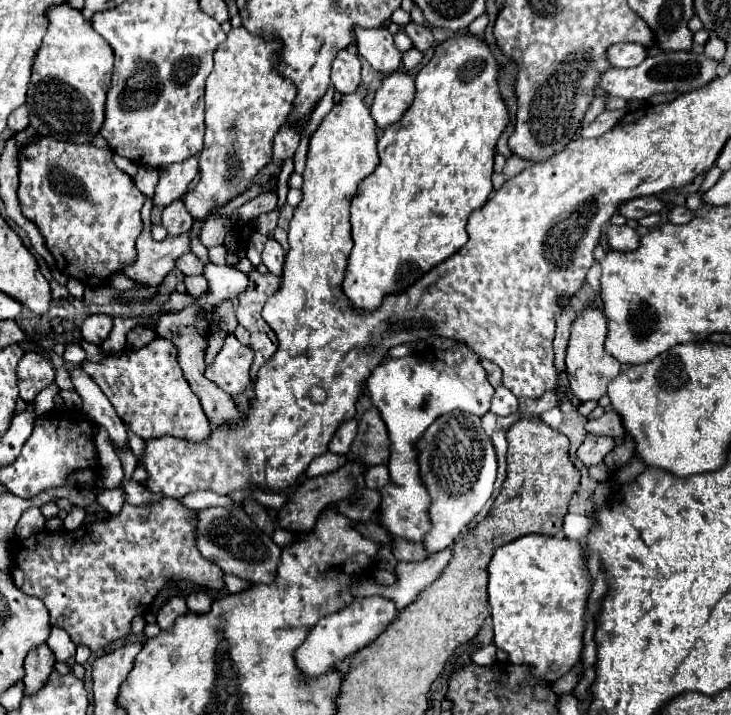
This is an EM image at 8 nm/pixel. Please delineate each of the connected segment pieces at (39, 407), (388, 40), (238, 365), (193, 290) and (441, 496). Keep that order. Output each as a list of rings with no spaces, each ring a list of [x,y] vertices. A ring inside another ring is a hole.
[[[49,385],[37,395],[37,399],[35,399],[35,413],[37,415],[43,415],[53,409],[53,397],[57,395],[57,391],[59,391],[57,385]]]
[[[353,27],[355,39],[357,39],[357,51],[363,59],[371,63],[377,71],[393,71],[401,63],[401,51],[393,43],[393,35],[387,27],[377,29],[363,29]]]
[[[227,335],[215,361],[205,369],[205,377],[219,385],[225,393],[237,395],[251,383],[249,369],[253,363],[253,349],[237,341],[235,335]]]
[[[195,275],[185,277],[185,287],[187,287],[187,293],[193,295],[193,297],[203,297],[209,291],[207,279],[205,277],[195,277]]]
[[[463,411],[439,415],[437,421],[433,421],[419,439],[417,451],[421,479],[425,481],[431,495],[429,515],[433,523],[423,543],[429,555],[433,555],[445,547],[451,547],[455,537],[467,529],[467,525],[491,497],[497,475],[497,457],[491,439],[481,427],[481,419]]]

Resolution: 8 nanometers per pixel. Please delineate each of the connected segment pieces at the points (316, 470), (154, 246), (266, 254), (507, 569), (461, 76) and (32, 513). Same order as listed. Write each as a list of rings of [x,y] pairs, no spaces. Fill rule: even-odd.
[[[323,453],[321,457],[311,461],[311,465],[306,470],[306,475],[308,478],[313,478],[315,475],[327,473],[329,469],[339,469],[341,463],[345,463],[345,461],[347,461],[345,457],[339,457],[339,455],[333,455],[333,453]]]
[[[146,198],[141,209],[143,233],[137,239],[137,261],[123,269],[125,275],[133,277],[147,287],[161,285],[165,275],[175,267],[175,259],[190,251],[189,234],[167,236],[161,242],[153,241],[151,235],[152,198]]]
[[[269,237],[267,243],[265,243],[265,249],[263,249],[263,265],[265,265],[273,275],[281,277],[283,259],[285,259],[283,247],[281,247],[273,237]]]
[[[523,535],[511,543],[501,545],[489,563],[489,607],[493,619],[493,643],[509,655],[515,665],[533,667],[537,679],[553,683],[577,665],[583,649],[583,613],[585,599],[591,589],[591,577],[585,569],[583,547],[577,541],[545,535]]]
[[[463,33],[461,37],[459,35],[453,35],[449,39],[445,39],[443,43],[439,43],[435,47],[435,53],[431,57],[431,61],[419,69],[417,77],[415,77],[415,85],[417,85],[417,93],[415,93],[415,99],[411,103],[411,107],[405,111],[405,115],[389,125],[379,141],[377,141],[377,153],[379,153],[379,165],[377,169],[361,181],[359,189],[357,189],[357,195],[353,197],[351,201],[351,227],[353,227],[353,251],[351,251],[351,257],[349,257],[349,265],[347,265],[347,275],[345,275],[345,281],[343,281],[343,291],[345,295],[349,297],[349,301],[353,303],[355,309],[365,309],[365,311],[375,311],[383,297],[389,295],[389,293],[397,293],[397,291],[405,291],[409,285],[413,285],[417,279],[421,279],[421,275],[425,275],[425,271],[431,271],[437,263],[445,261],[447,257],[451,257],[453,253],[457,253],[465,243],[467,243],[467,231],[465,231],[465,225],[467,225],[467,219],[469,215],[483,207],[485,201],[489,199],[491,191],[493,191],[493,183],[491,183],[491,175],[493,175],[493,157],[495,157],[495,145],[497,145],[497,139],[501,137],[501,133],[505,131],[507,123],[509,123],[509,109],[499,93],[499,63],[493,55],[493,51],[489,49],[489,45],[485,43],[485,39],[481,37],[475,37],[471,33]]]
[[[29,507],[29,509],[21,515],[21,519],[19,519],[19,523],[17,523],[17,527],[15,527],[15,535],[27,537],[27,535],[39,531],[41,527],[45,527],[45,517],[43,517],[41,509],[39,509],[39,507]]]

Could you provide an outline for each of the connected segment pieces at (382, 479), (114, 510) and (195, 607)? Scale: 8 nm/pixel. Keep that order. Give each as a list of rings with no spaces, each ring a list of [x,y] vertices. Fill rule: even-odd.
[[[383,465],[371,467],[371,469],[367,471],[367,475],[365,475],[365,483],[367,483],[367,487],[371,487],[371,489],[383,487],[387,481],[389,481],[389,477],[385,475],[385,467],[383,467]]]
[[[115,487],[115,489],[109,489],[109,491],[103,491],[97,501],[111,513],[111,515],[117,515],[121,511],[121,503],[125,503],[125,491],[121,491],[121,487]]]
[[[197,591],[195,597],[187,597],[187,605],[189,605],[189,611],[201,615],[201,613],[207,613],[211,609],[211,603],[213,599],[205,593],[205,591]]]

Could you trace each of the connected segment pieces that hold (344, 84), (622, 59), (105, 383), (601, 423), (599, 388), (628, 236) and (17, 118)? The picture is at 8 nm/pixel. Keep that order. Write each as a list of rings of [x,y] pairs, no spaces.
[[[343,49],[337,53],[331,67],[331,83],[343,95],[357,91],[361,85],[361,61],[355,49]]]
[[[617,43],[607,51],[607,59],[613,67],[635,67],[647,57],[647,47],[641,43]]]
[[[155,337],[139,351],[121,351],[109,355],[101,363],[83,361],[83,371],[91,373],[91,379],[109,397],[115,411],[129,423],[133,433],[141,439],[175,435],[191,441],[203,441],[209,435],[209,421],[201,409],[197,395],[193,395],[183,371],[177,363],[177,349],[163,337]]]
[[[607,409],[599,419],[593,419],[593,421],[587,421],[585,429],[593,435],[607,435],[607,437],[613,437],[615,441],[621,441],[623,435],[625,435],[625,427],[623,427],[623,421],[621,421],[621,415],[613,409]]]
[[[585,307],[583,313],[575,319],[575,323],[571,327],[567,359],[565,359],[569,385],[579,401],[589,401],[589,399],[599,401],[607,393],[609,381],[615,379],[617,373],[621,371],[621,363],[617,359],[613,359],[611,355],[607,355],[603,349],[605,337],[607,337],[607,319],[605,319],[603,311],[599,311],[597,307]]]
[[[607,225],[605,227],[605,235],[607,235],[607,243],[615,249],[615,251],[635,251],[639,247],[639,235],[635,229],[623,225]]]
[[[25,105],[19,107],[19,109],[15,109],[15,111],[9,115],[9,129],[11,129],[11,131],[19,133],[19,131],[27,129],[27,125],[29,125],[29,113],[27,113],[27,107],[25,107]]]

